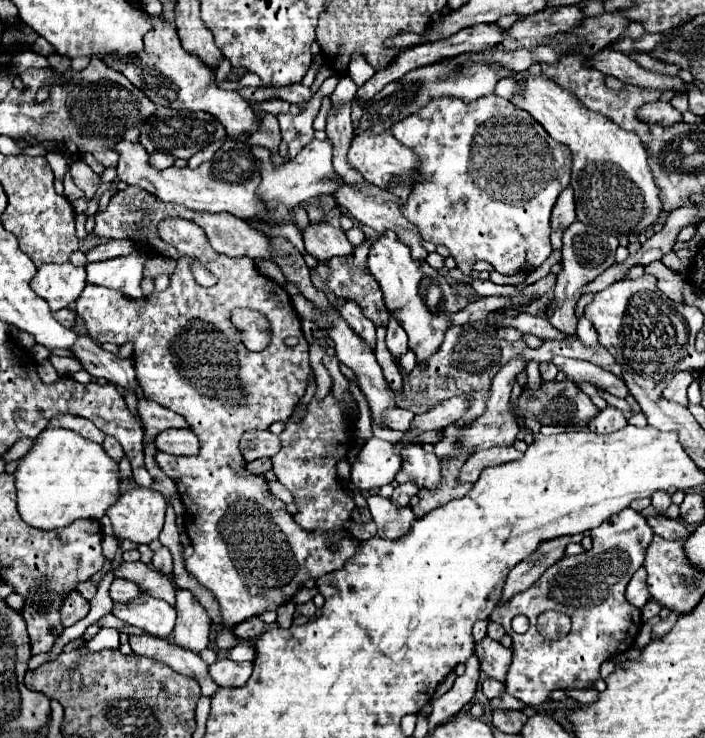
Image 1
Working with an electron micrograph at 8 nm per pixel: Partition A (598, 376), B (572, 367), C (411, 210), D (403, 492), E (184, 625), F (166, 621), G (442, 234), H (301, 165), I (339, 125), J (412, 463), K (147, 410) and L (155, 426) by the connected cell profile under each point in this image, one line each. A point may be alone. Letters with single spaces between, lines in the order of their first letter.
A B
C G
D
E
F
H
I
J
K L

